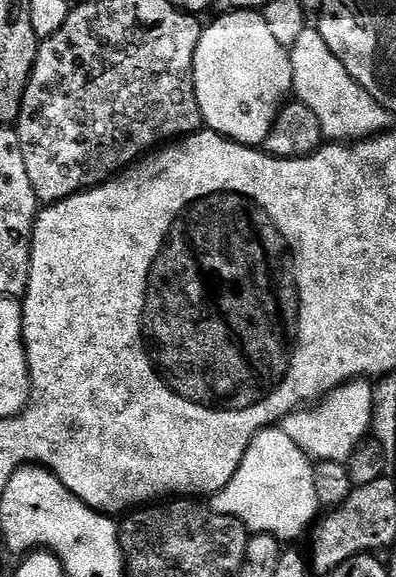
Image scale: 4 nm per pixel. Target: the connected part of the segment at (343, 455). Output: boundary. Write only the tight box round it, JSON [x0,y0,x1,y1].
[280,380,374,463]

